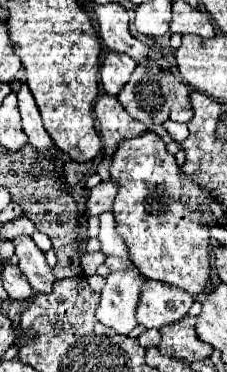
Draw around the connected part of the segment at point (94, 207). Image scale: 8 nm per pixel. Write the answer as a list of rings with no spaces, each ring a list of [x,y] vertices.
[[[113,180],[101,182],[99,186],[89,190],[89,198],[87,198],[87,212],[89,216],[99,216],[103,212],[109,212],[113,206],[117,194],[117,184]]]

